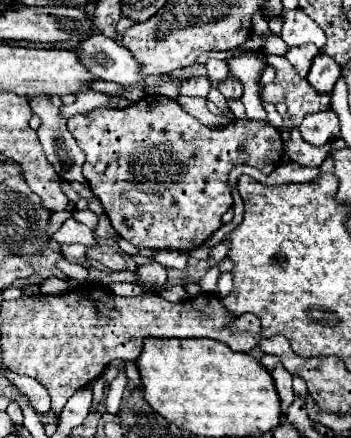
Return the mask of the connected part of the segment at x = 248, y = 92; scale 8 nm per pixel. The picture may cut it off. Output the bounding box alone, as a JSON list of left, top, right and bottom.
[227,51,267,121]

